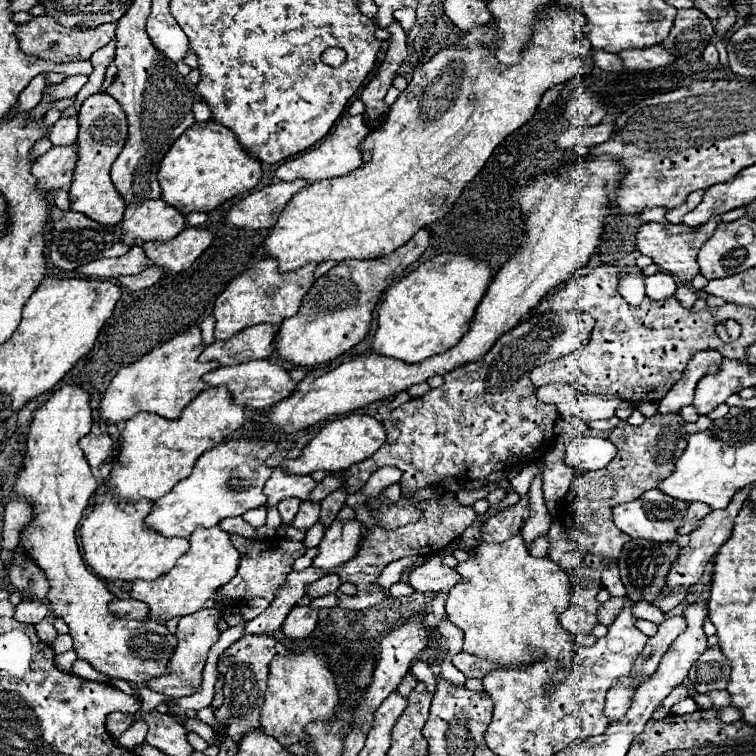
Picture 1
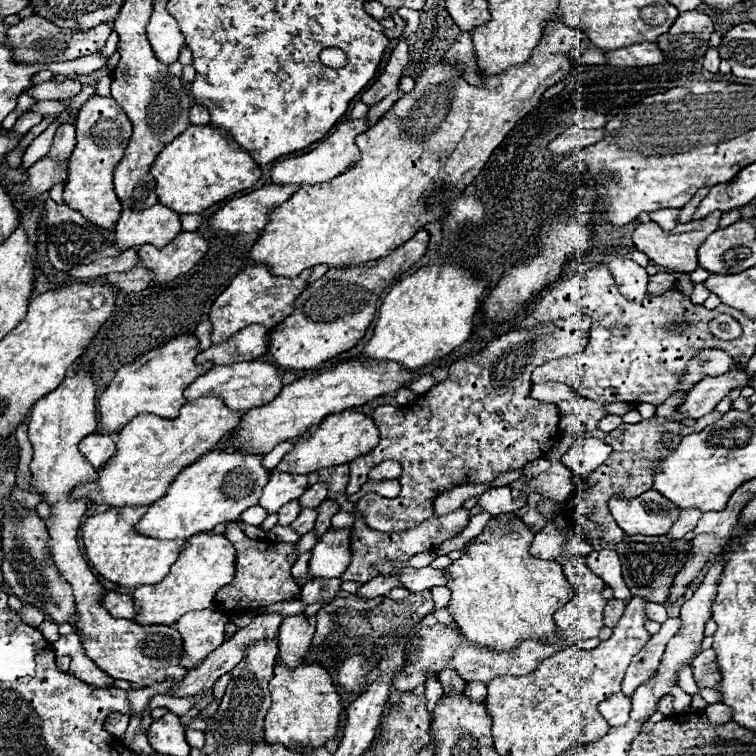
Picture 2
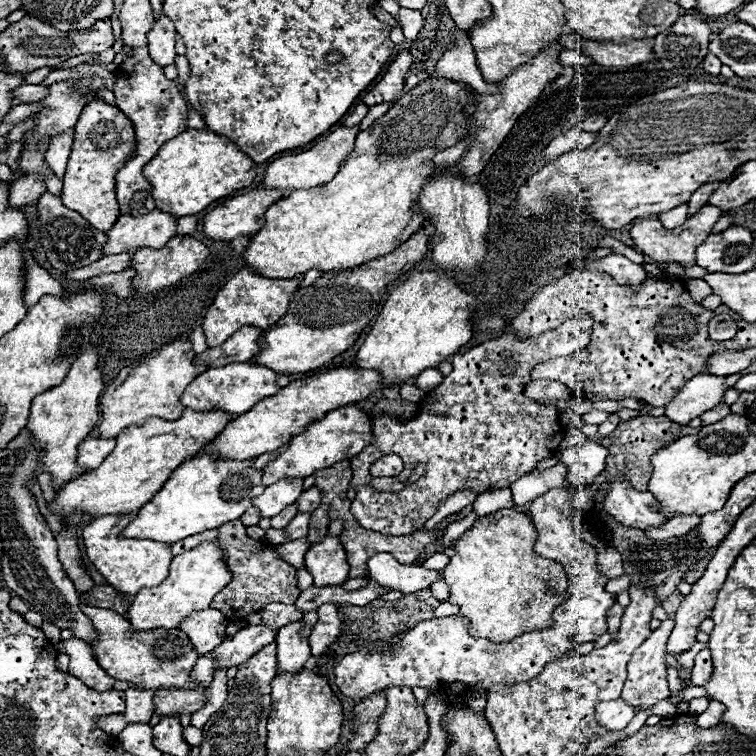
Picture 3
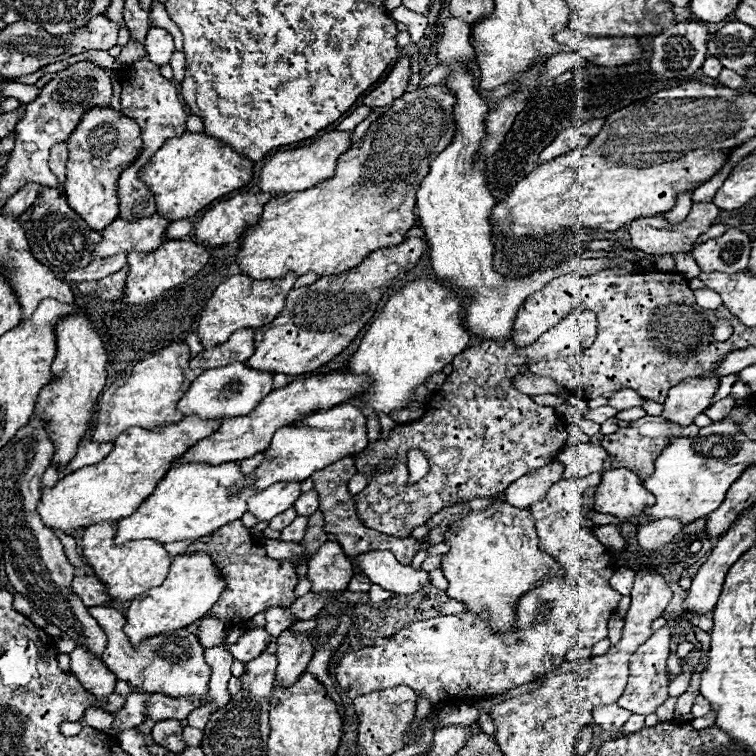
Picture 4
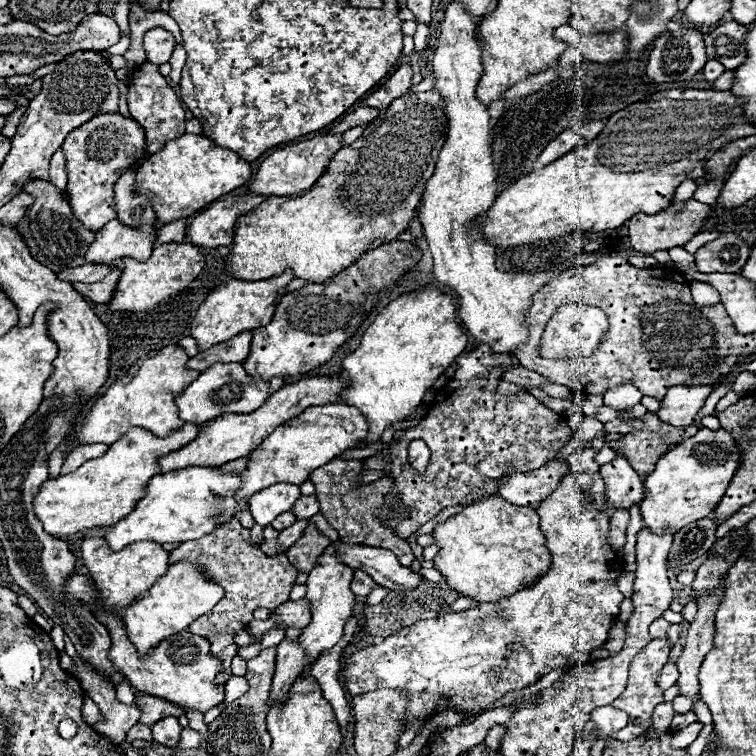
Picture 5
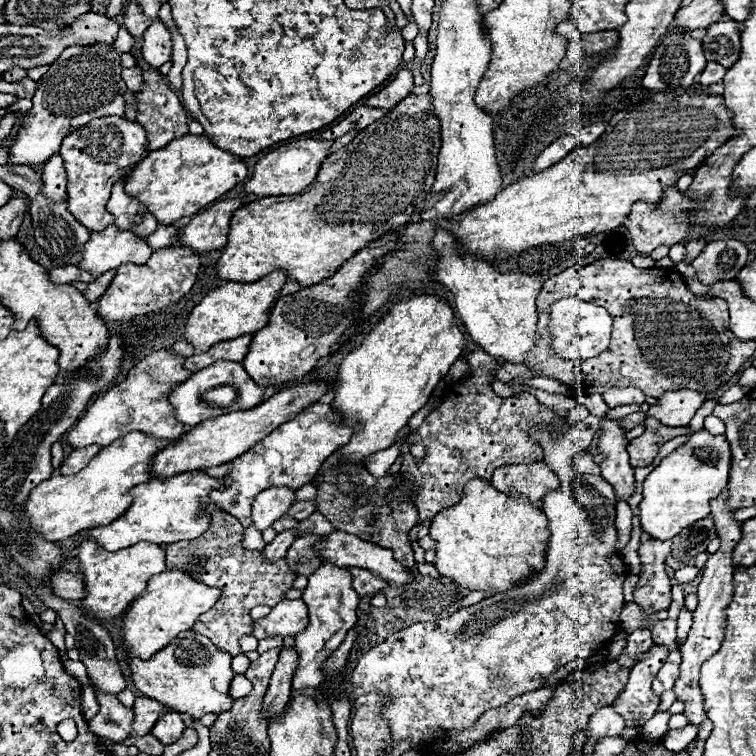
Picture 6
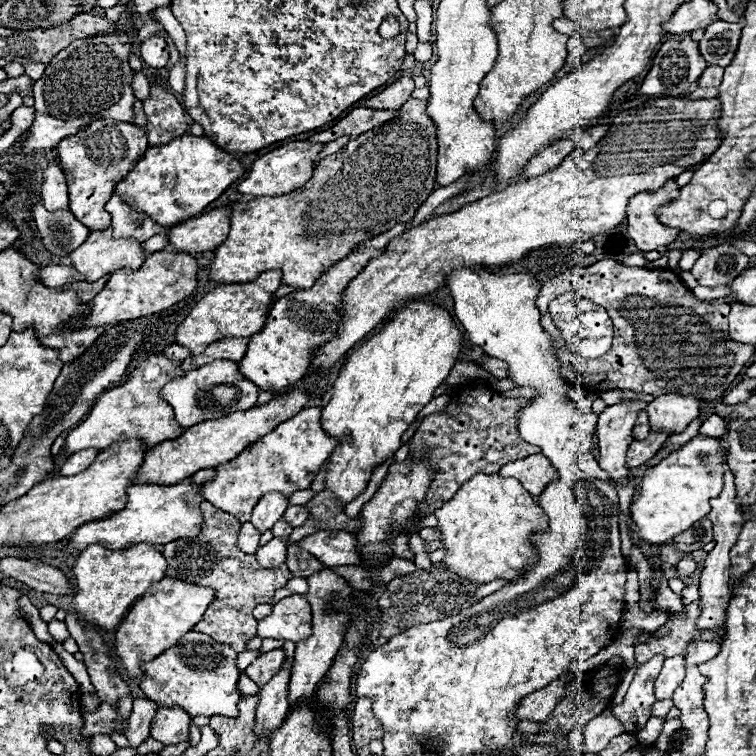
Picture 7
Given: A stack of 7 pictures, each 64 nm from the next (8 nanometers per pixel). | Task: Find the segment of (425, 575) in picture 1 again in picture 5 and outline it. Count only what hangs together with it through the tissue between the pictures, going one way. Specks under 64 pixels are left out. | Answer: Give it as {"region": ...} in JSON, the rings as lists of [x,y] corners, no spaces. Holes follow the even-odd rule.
{"region":[[[336,542],[338,556],[354,570],[364,570],[378,586],[388,590],[414,590],[422,584],[422,576],[412,572],[412,568],[402,566],[390,550],[370,548],[370,546],[344,546]]]}

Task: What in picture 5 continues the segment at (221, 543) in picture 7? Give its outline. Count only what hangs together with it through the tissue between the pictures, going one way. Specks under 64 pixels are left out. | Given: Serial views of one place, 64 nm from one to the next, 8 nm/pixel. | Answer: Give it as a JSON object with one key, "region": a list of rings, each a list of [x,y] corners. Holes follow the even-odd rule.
{"region":[[[228,520],[222,524],[222,528],[216,528],[210,536],[202,536],[192,542],[182,542],[174,552],[170,552],[170,564],[188,560],[188,558],[200,558],[202,568],[214,580],[224,588],[224,598],[204,616],[194,620],[190,624],[190,632],[204,636],[210,640],[210,656],[222,660],[222,672],[216,676],[214,684],[226,684],[226,680],[232,676],[232,658],[236,656],[236,644],[232,642],[234,634],[238,630],[244,630],[246,624],[252,620],[252,612],[256,608],[268,608],[274,610],[276,606],[290,600],[290,590],[296,584],[298,570],[288,562],[284,554],[276,558],[268,558],[260,548],[254,548],[250,544],[250,530],[242,528],[240,522]]]}

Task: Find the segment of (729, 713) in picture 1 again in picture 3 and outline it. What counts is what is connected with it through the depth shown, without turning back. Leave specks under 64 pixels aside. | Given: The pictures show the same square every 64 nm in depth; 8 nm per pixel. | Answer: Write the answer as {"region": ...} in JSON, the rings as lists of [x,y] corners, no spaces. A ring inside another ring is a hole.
{"region":[[[712,700],[710,706],[708,706],[708,710],[696,718],[696,724],[698,724],[700,728],[712,728],[712,726],[716,726],[716,724],[722,724],[722,712],[724,712],[724,710],[726,710],[724,704],[718,704],[718,702]]]}

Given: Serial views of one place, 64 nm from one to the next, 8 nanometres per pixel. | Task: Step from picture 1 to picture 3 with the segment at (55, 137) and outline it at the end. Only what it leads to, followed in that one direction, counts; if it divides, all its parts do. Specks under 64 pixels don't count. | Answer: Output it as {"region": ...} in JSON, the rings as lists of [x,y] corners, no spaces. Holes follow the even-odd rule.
{"region":[[[68,130],[66,134],[60,132],[56,138],[52,138],[52,144],[46,150],[44,158],[46,158],[46,162],[50,164],[50,168],[54,170],[54,174],[58,178],[64,176],[66,162],[68,162],[70,150],[72,150],[72,142],[74,142],[74,132],[72,130]]]}

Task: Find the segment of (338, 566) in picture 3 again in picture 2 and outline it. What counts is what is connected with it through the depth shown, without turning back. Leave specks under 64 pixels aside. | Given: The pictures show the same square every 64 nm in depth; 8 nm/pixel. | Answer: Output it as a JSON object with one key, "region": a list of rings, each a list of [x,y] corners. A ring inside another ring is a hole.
{"region":[[[330,528],[320,536],[318,544],[312,548],[310,574],[320,578],[340,578],[350,564],[350,534],[352,528]]]}

